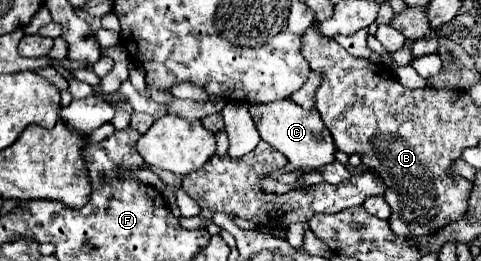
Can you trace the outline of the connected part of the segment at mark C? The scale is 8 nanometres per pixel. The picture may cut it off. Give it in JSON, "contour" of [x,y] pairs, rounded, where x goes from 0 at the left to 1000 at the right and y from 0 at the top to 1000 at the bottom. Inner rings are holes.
{"contour":[[[578,383],[565,398],[524,398],[520,437],[532,467],[541,529],[578,582],[586,582],[611,644],[620,636],[661,651],[678,628],[699,621],[699,552],[682,490],[674,490],[657,421],[632,421],[607,383]]]}

